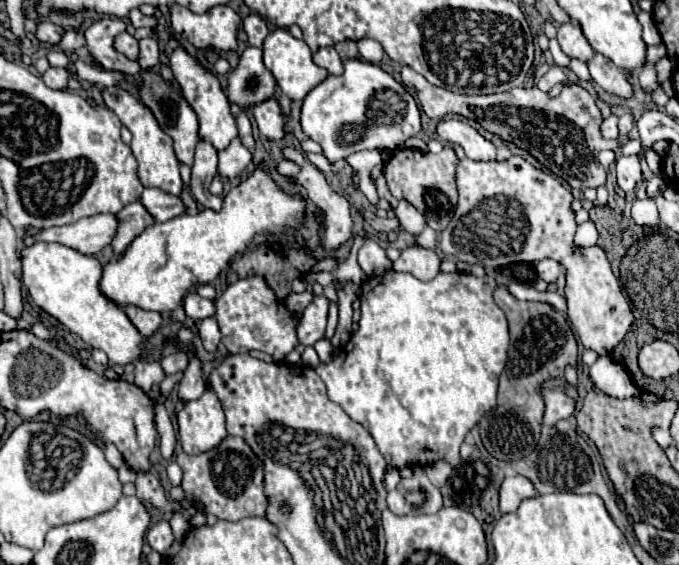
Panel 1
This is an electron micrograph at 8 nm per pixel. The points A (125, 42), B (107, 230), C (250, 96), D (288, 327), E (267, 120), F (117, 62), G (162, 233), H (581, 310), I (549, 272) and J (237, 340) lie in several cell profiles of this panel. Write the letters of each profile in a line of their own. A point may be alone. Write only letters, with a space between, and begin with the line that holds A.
A
B
C
D J
E
F
G
H
I

